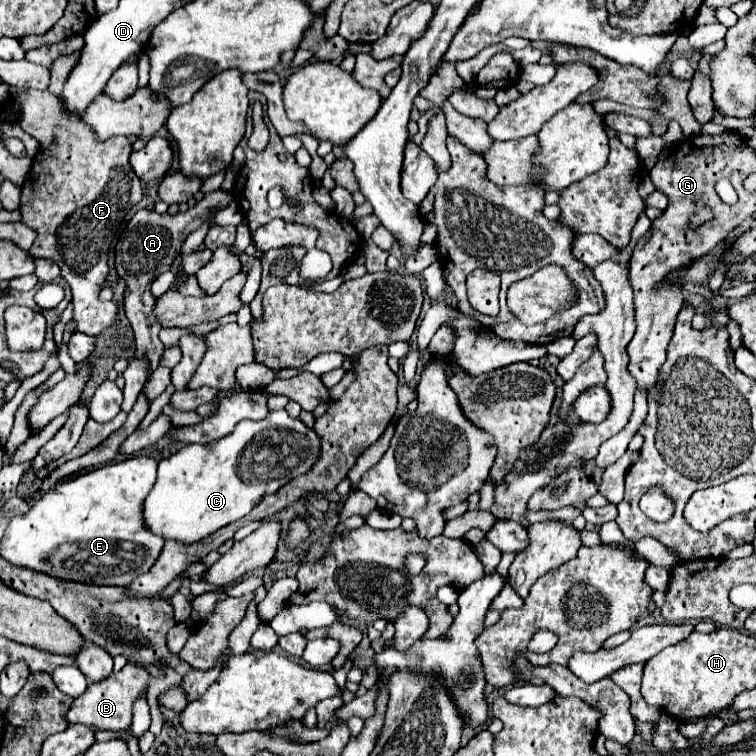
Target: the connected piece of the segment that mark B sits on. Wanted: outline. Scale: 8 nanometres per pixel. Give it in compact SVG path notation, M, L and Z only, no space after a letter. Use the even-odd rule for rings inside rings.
M127 663L121 671L111 673L103 681L89 683L87 691L73 699L73 705L65 713L67 723L83 723L95 729L107 731L125 731L131 725L131 707L139 693L143 693L149 685L149 673L135 663Z

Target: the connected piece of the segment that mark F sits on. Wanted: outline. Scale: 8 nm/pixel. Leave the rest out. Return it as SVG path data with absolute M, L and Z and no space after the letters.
M9 87L9 95L21 105L21 129L39 141L39 151L21 189L21 223L37 231L29 253L59 265L73 291L75 331L95 337L111 329L118 314L117 301L99 301L101 283L109 273L107 253L111 239L125 213L143 197L141 181L129 163L131 143L127 137L111 137L103 143L93 141L89 125L81 125L49 91Z

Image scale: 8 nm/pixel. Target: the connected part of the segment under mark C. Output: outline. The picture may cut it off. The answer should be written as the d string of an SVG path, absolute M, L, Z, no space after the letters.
M281 409L281 411L271 411L271 413L269 413L265 419L261 419L261 421L241 421L241 425L237 425L237 429L235 429L229 437L225 437L225 439L221 439L221 441L215 441L213 445L187 445L187 447L181 447L181 449L179 449L177 453L173 453L171 457L159 461L157 481L155 481L151 493L149 493L149 495L145 497L145 501L143 501L145 527L147 527L151 533L157 533L157 535L163 537L163 539L173 539L173 541L177 541L177 543L181 543L181 545L193 545L193 543L209 537L209 535L215 533L217 529L221 529L221 527L225 527L225 525L229 525L229 523L245 517L245 515L253 509L253 505L257 505L257 501L261 501L261 497L265 497L265 493L275 493L277 489L281 489L281 485L285 485L285 481L291 481L293 477L297 477L297 475L301 475L301 473L307 473L307 471L313 467L313 461L317 461L317 451L319 451L319 449L321 449L321 441L319 441L319 437L317 437L317 433L313 433L313 429L307 429L299 419L291 419L291 417L287 415L287 411L283 411L283 409Z

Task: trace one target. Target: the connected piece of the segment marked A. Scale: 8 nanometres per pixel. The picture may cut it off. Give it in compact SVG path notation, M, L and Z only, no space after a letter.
M213 191L213 193L207 193L199 203L195 203L193 207L189 207L187 211L179 211L175 215L159 215L155 211L145 211L145 209L139 209L133 219L129 221L125 233L121 235L119 243L115 245L115 269L117 269L117 275L119 279L125 281L125 293L123 293L123 311L125 311L125 317L127 321L131 323L131 329L135 333L135 345L137 347L145 347L149 353L149 363L153 365L153 369L159 365L159 357L163 353L163 343L161 339L157 337L159 335L159 321L153 313L155 309L155 297L151 295L151 283L165 271L171 269L175 257L181 255L181 247L187 239L187 235L191 231L195 231L209 215L209 211L213 207L227 207L229 203L233 201L233 195L231 193L225 193L225 191Z

